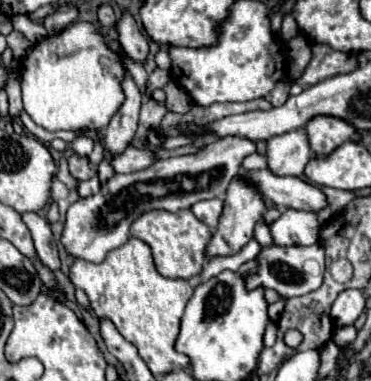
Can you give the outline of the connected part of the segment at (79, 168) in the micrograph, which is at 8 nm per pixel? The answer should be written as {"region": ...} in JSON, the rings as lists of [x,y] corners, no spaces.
{"region":[[[72,154],[68,158],[68,164],[70,164],[70,172],[76,180],[88,180],[92,176],[96,176],[96,166],[90,164],[88,158],[84,156],[78,156],[78,154]]]}

